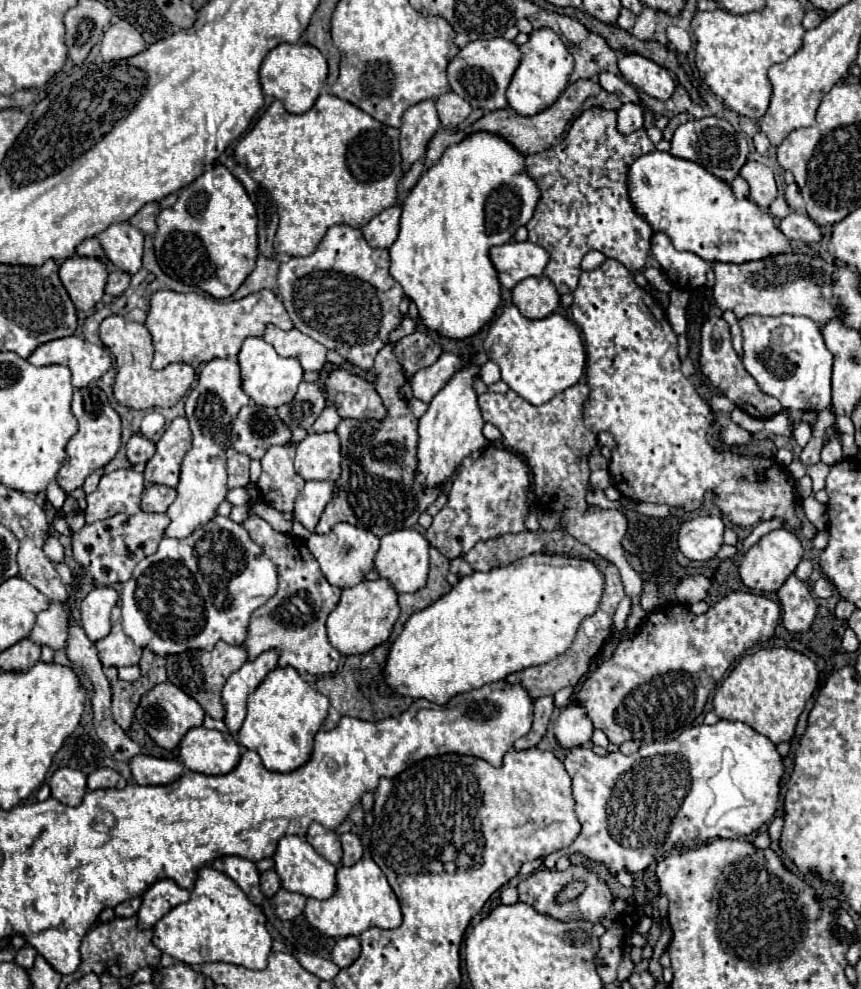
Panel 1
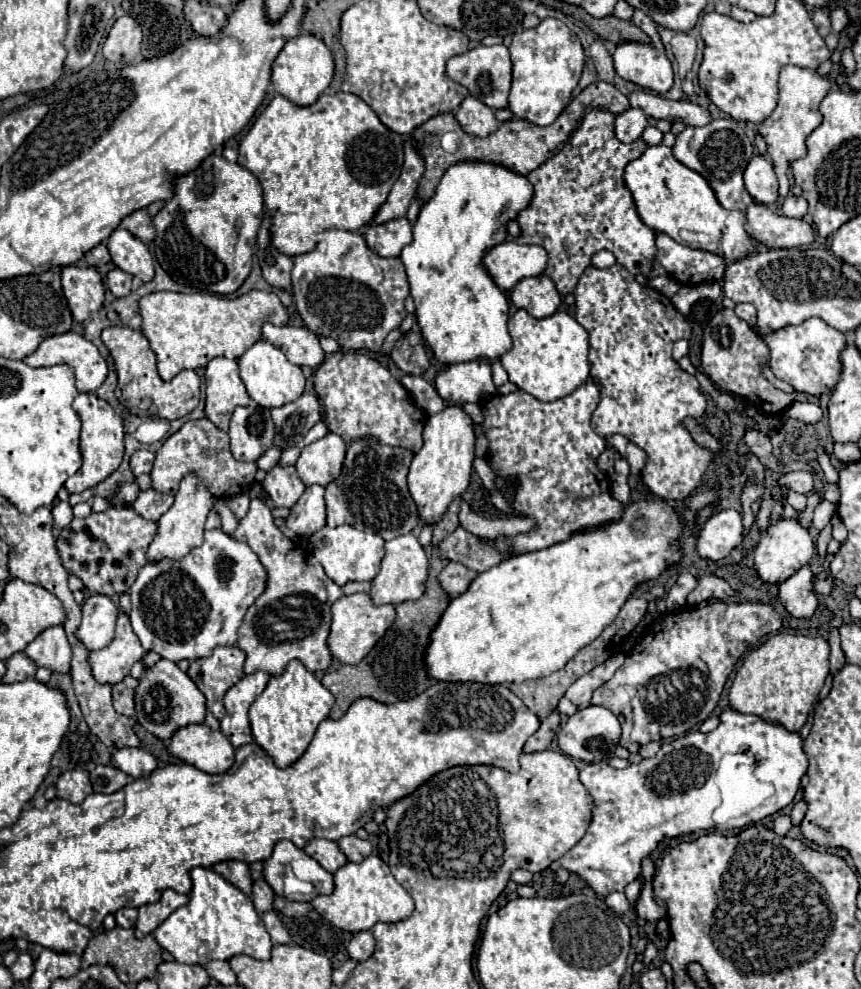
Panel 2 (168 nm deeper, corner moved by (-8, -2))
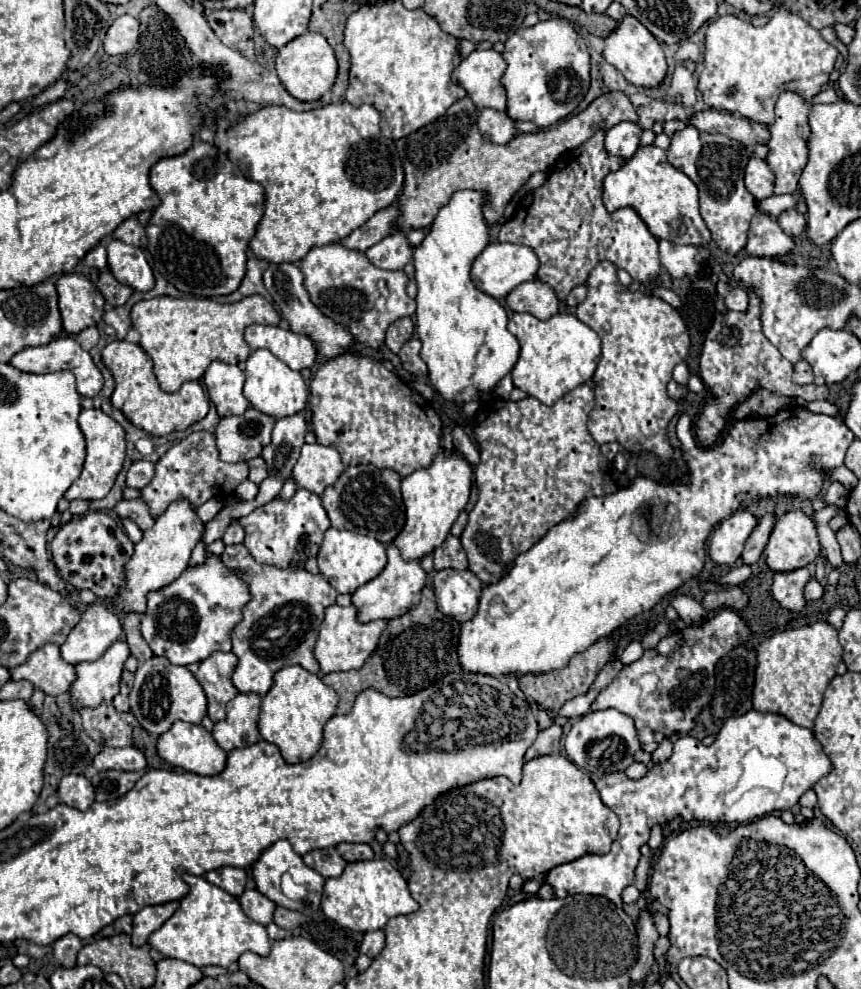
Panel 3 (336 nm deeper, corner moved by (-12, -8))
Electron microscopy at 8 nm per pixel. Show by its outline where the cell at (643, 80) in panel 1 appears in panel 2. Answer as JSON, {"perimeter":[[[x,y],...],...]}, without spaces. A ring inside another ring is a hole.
{"perimeter":[[[635,10],[631,22],[635,26],[639,26],[649,36],[649,42],[647,44],[643,44],[643,42],[623,42],[623,44],[617,44],[615,54],[613,54],[615,72],[623,80],[629,80],[629,82],[633,82],[637,86],[643,86],[647,90],[653,90],[653,92],[659,92],[659,94],[669,92],[671,86],[673,86],[673,68],[671,68],[669,58],[665,58],[665,48],[661,44],[659,34],[657,34],[657,24],[647,14],[643,14],[641,10]]]}

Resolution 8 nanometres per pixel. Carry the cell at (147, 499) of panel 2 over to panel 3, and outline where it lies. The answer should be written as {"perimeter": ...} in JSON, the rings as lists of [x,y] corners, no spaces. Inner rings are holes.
{"perimeter":[[[135,498],[135,500],[121,500],[117,506],[115,506],[115,514],[121,516],[121,518],[131,518],[141,530],[147,530],[155,524],[155,518],[151,516],[149,512],[149,506],[141,500],[141,498]]]}

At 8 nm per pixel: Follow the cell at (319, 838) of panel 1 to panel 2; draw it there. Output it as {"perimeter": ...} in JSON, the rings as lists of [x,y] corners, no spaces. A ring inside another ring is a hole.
{"perimeter":[[[313,838],[303,850],[305,850],[305,854],[309,854],[313,860],[317,860],[317,862],[319,862],[327,872],[331,872],[331,874],[347,862],[347,858],[345,858],[343,852],[339,850],[337,842],[333,842],[333,840]]]}

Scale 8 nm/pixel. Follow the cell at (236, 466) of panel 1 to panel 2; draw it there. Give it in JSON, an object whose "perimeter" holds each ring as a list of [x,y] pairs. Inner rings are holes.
{"perimeter":[[[201,418],[185,422],[181,430],[171,434],[157,450],[155,464],[151,470],[151,488],[173,496],[179,488],[179,482],[187,474],[197,474],[199,480],[203,480],[205,488],[219,488],[219,498],[231,498],[249,490],[249,486],[255,482],[255,472],[257,472],[255,462],[237,462],[231,456],[227,432],[215,428],[211,420]]]}

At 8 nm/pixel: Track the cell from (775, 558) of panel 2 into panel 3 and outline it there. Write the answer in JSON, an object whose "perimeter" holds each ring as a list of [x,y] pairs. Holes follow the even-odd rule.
{"perimeter":[[[789,510],[779,516],[763,556],[773,572],[791,572],[815,562],[819,548],[813,518],[803,510]]]}

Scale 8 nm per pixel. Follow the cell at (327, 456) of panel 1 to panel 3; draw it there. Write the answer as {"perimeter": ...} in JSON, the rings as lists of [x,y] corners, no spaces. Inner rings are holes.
{"perimeter":[[[305,444],[301,456],[293,468],[295,482],[315,494],[323,494],[323,490],[343,474],[345,464],[341,454],[333,446],[321,444]]]}

